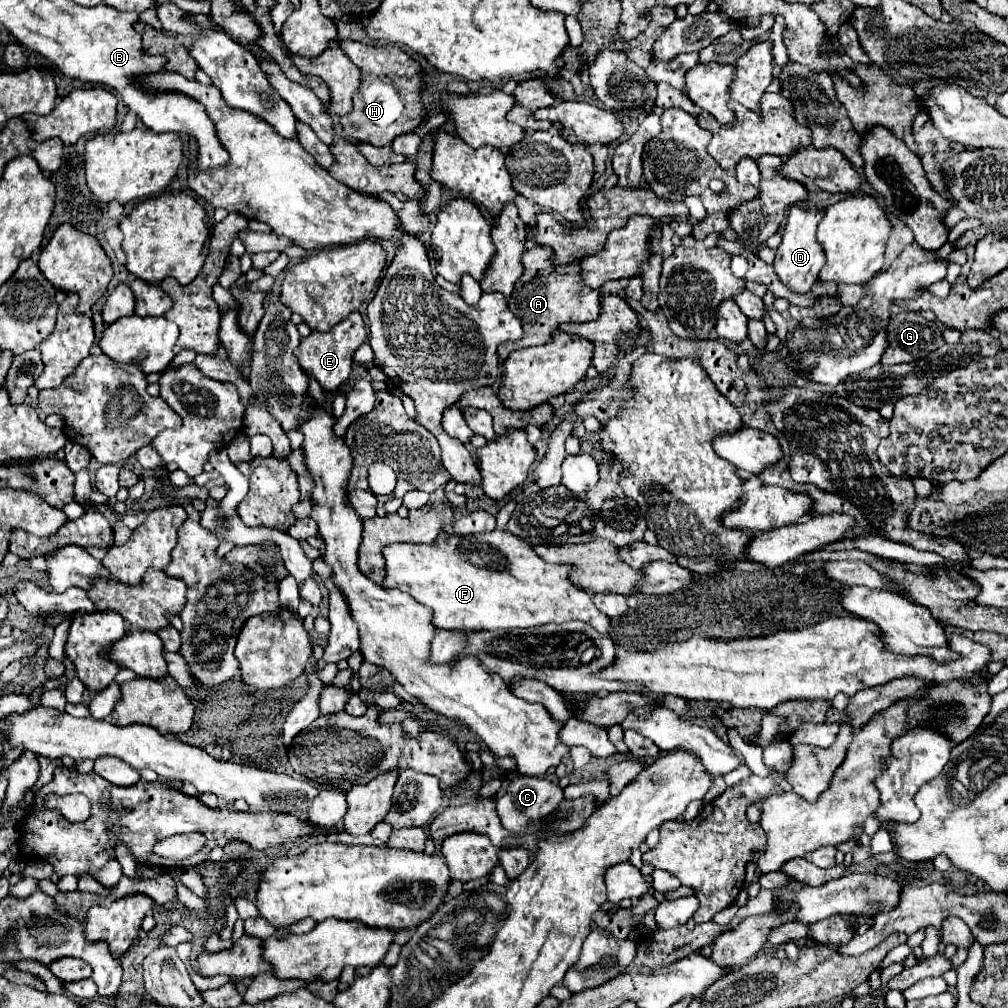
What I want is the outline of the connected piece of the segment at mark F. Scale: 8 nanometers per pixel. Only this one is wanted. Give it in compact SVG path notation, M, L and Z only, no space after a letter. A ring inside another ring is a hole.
M491 531L491 533L475 533L475 535L455 535L455 533L441 533L437 537L435 543L431 545L415 545L415 543L391 543L387 547L383 547L383 557L385 557L385 569L387 569L387 575L381 583L383 589L401 589L401 591L407 591L409 595L413 595L419 603L427 605L433 609L433 623L439 627L439 629L469 629L469 631L485 631L485 629L513 629L513 627L537 627L537 625L545 625L545 623L565 623L565 621L573 621L573 619L579 619L579 621L585 621L589 623L591 627L595 627L599 633L607 633L609 631L609 617L603 615L595 605L593 605L593 599L581 591L579 587L575 587L571 581L569 581L569 573L571 573L571 565L553 565L553 563L545 563L533 549L529 543L521 541L519 537L507 533L507 531Z

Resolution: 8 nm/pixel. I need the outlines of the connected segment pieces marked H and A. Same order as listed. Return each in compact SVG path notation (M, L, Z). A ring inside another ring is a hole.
M337 41L345 55L361 69L361 87L353 95L353 111L341 117L341 127L345 135L359 143L369 143L375 147L391 145L391 141L407 131L415 131L425 117L425 107L421 103L421 83L423 73L417 61L413 61L399 45L365 45L359 41Z
M535 245L533 249L525 251L521 257L523 275L517 279L515 291L509 297L509 309L521 321L523 337L515 343L499 345L501 359L505 359L515 349L543 345L543 343L551 341L551 333L561 323L567 323L567 321L583 323L583 321L593 321L595 317L599 317L601 295L599 295L599 291L595 291L583 283L581 273L579 273L579 263L551 265L549 257L551 257L551 249L541 247L541 245ZM529 275L541 275L541 277L529 277Z

